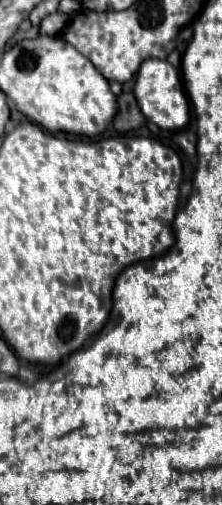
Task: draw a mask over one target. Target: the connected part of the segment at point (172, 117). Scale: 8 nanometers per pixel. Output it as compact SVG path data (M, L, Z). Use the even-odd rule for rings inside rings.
M150 58L150 60L142 62L142 66L140 66L138 74L136 74L134 96L138 100L138 106L140 106L142 114L148 120L152 120L156 126L160 126L162 130L178 130L190 118L190 106L188 106L188 100L186 100L182 82L180 82L180 74L166 60Z

